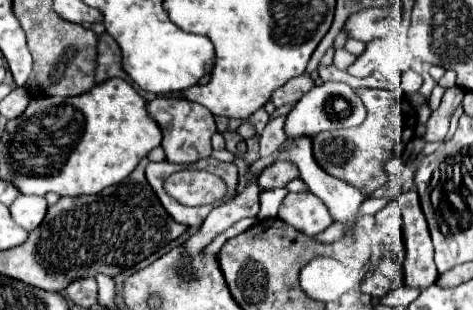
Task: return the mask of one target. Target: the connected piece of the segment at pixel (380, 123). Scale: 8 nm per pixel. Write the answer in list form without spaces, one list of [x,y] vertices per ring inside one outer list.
[[[357,89],[355,91],[365,107],[367,119],[351,129],[335,129],[323,131],[313,137],[313,155],[319,167],[325,173],[343,179],[345,183],[357,187],[363,195],[371,195],[375,189],[387,183],[385,163],[391,157],[399,157],[405,151],[403,143],[403,115],[399,107],[399,93],[385,91],[385,89]]]

